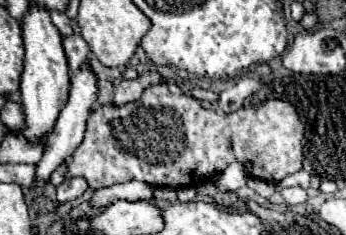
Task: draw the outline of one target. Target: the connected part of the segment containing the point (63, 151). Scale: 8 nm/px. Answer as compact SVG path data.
M87 67L87 69L81 69L77 73L71 75L71 91L69 91L69 101L65 105L65 109L61 111L53 131L47 135L47 141L45 141L45 153L43 153L43 159L37 163L37 171L35 171L35 187L37 189L43 189L47 183L49 183L49 177L51 173L65 161L73 155L73 151L81 145L83 141L83 135L85 135L85 121L89 117L89 111L91 111L91 105L95 103L95 97L97 97L97 79L95 79L95 73Z

